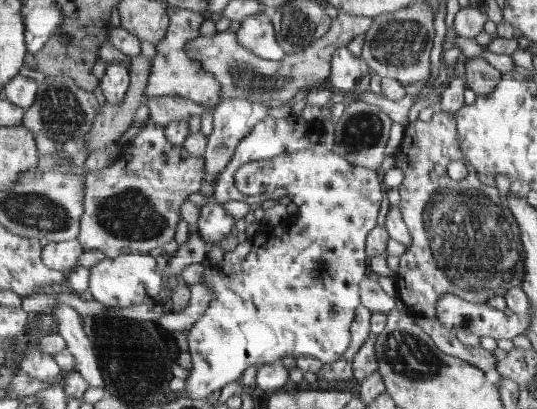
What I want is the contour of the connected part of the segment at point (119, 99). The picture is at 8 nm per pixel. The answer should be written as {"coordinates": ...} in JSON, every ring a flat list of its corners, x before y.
{"coordinates":[[108,60,107,73,100,80,100,89,107,103,122,105,125,102,125,95,127,95,129,87,131,87,127,63]]}

